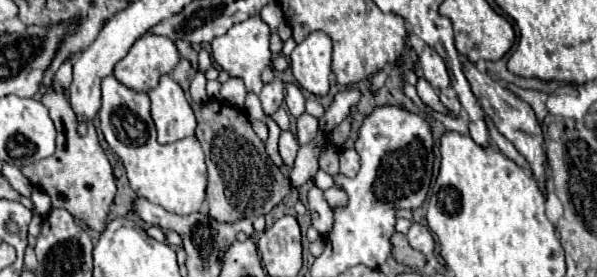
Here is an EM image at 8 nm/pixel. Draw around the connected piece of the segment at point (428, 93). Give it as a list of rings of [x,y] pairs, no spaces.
[[[421,77],[419,79],[419,83],[417,83],[417,95],[421,97],[421,101],[427,105],[427,107],[431,107],[433,111],[437,111],[437,113],[443,113],[443,115],[449,115],[449,111],[447,111],[447,107],[439,101],[439,95],[437,95],[437,91]]]

